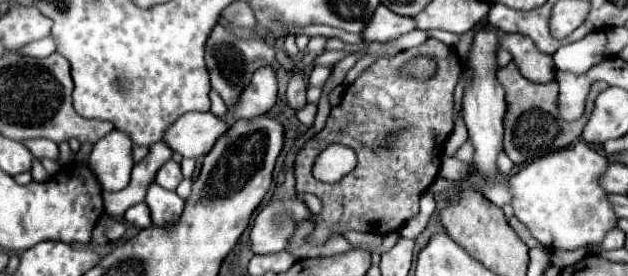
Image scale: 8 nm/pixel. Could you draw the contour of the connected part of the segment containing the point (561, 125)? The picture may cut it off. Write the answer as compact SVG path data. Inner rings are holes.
M509 63L507 67L497 71L497 81L503 85L503 89L507 93L505 99L507 99L507 107L509 107L507 117L503 121L503 125L505 125L503 149L515 165L521 165L525 161L533 161L547 151L557 151L557 149L569 147L573 141L577 141L583 133L585 123L589 121L589 115L595 105L595 97L609 87L605 81L597 81L589 93L585 113L577 121L565 121L559 115L559 87L555 81L547 83L547 87L541 87L541 85L525 79L513 63ZM559 139L563 139L561 145L559 145Z

